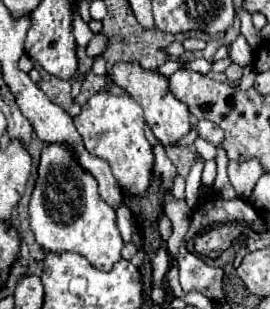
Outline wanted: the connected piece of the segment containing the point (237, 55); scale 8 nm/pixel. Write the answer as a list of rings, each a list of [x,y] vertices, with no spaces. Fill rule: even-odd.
[[[242,34],[232,42],[230,58],[232,58],[232,62],[236,62],[236,64],[240,64],[240,66],[252,64],[252,48],[248,46],[248,42],[244,40]]]

